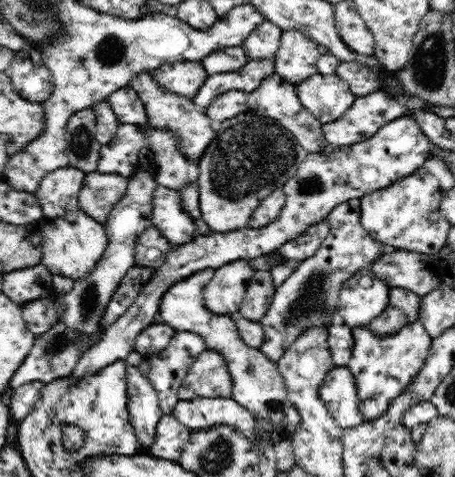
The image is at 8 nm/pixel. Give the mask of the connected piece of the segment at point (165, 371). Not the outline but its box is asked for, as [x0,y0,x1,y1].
[140,331,207,414]

